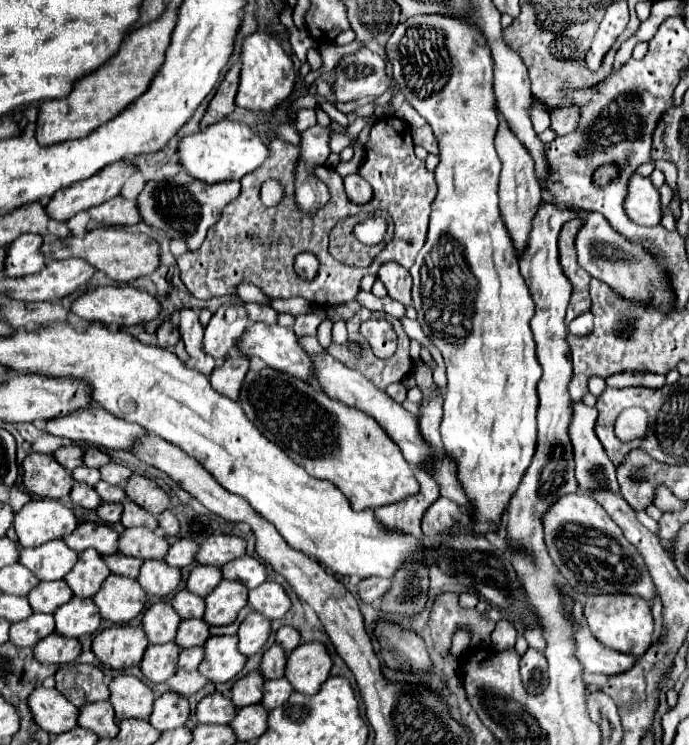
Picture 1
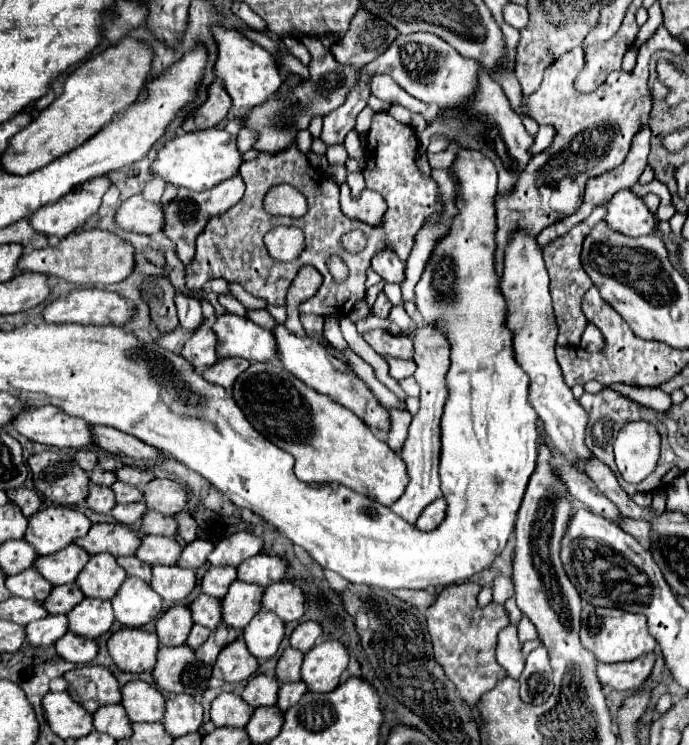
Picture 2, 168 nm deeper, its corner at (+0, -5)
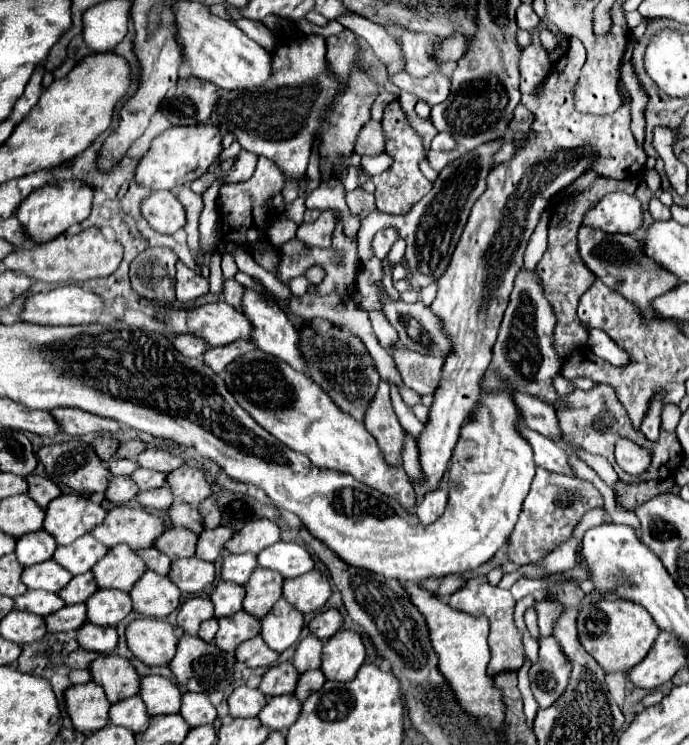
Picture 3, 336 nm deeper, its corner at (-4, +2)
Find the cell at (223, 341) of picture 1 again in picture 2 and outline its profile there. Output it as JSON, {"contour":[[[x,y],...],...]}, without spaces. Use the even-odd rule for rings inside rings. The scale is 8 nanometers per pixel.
{"contour":[[[202,324],[194,336],[184,344],[184,350],[182,350],[182,356],[192,362],[194,366],[202,366],[202,364],[216,364],[220,358],[216,354],[216,344],[218,344],[218,336],[216,332],[208,326],[208,324]]]}

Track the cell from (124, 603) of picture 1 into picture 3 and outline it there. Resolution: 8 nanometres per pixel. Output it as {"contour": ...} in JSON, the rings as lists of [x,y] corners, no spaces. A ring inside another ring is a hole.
{"contour":[[[154,571],[144,573],[144,577],[130,591],[134,601],[134,611],[146,617],[166,619],[180,605],[180,589],[170,581],[170,577],[158,575]]]}

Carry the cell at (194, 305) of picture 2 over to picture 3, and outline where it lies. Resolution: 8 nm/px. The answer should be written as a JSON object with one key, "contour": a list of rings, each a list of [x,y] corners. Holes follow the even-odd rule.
{"contour":[[[182,261],[176,263],[176,297],[182,303],[194,301],[200,295],[208,293],[208,281],[196,271],[188,269]]]}

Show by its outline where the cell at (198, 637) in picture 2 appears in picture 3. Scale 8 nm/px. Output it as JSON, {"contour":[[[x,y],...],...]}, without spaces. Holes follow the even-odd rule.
{"contour":[[[208,619],[200,625],[200,631],[198,631],[198,637],[202,637],[204,641],[212,641],[214,635],[218,631],[218,619]]]}

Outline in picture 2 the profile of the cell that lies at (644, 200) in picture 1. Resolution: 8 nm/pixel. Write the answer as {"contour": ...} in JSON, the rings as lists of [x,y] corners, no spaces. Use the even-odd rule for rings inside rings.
{"contour":[[[620,190],[608,204],[608,212],[604,218],[612,230],[628,234],[628,236],[644,236],[652,234],[656,226],[654,214],[648,210],[644,200],[636,196],[632,190]]]}

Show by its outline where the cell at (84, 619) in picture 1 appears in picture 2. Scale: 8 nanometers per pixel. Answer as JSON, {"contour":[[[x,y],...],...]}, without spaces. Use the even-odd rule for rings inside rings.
{"contour":[[[84,598],[66,614],[66,618],[68,630],[84,638],[98,638],[114,624],[110,602],[98,598]]]}

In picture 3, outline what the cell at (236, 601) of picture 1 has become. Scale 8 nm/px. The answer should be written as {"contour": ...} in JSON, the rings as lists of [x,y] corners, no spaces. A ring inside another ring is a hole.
{"contour":[[[256,569],[250,581],[244,585],[244,609],[248,609],[248,613],[252,613],[254,617],[262,619],[272,609],[272,605],[282,597],[282,585],[284,577],[280,577],[280,573],[272,569]]]}

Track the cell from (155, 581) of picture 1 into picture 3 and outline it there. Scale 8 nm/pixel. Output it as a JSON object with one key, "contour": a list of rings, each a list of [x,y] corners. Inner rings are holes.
{"contour":[[[198,557],[174,559],[170,577],[176,583],[176,587],[182,591],[182,595],[188,597],[188,595],[200,593],[208,585],[212,585],[216,579],[216,569],[214,569],[214,563],[202,561]]]}

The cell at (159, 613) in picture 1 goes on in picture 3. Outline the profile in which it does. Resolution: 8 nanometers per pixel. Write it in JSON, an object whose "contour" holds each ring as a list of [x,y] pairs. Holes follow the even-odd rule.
{"contour":[[[190,597],[180,605],[178,611],[178,627],[184,633],[194,635],[202,621],[214,617],[214,607],[208,597]]]}

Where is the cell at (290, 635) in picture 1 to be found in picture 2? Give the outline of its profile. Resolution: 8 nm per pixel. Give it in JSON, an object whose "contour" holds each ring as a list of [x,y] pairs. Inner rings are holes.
{"contour":[[[302,622],[290,634],[290,646],[300,650],[300,652],[308,652],[316,644],[320,632],[322,630],[320,630],[320,626],[316,622]]]}

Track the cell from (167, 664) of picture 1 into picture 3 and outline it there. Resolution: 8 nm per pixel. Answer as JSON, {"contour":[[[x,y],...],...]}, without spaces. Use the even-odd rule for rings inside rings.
{"contour":[[[182,635],[178,641],[176,657],[170,661],[170,669],[172,669],[178,685],[182,685],[184,689],[194,691],[194,693],[214,693],[218,689],[224,691],[226,687],[232,685],[234,663],[236,663],[234,653],[224,653],[214,643],[206,643],[200,637]]]}

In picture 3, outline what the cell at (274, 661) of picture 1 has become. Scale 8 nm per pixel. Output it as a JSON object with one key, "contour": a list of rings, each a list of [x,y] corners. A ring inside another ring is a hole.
{"contour":[[[308,635],[298,643],[292,663],[296,663],[296,669],[300,669],[300,673],[304,673],[310,669],[320,669],[320,661],[322,661],[322,641],[314,635]]]}

